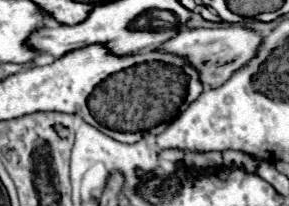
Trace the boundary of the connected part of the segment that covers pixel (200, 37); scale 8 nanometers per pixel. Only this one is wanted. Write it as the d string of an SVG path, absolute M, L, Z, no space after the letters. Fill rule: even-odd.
M223 25L217 29L191 29L191 31L183 29L161 49L185 57L199 71L203 83L207 83L209 87L219 87L233 75L233 71L237 71L257 53L259 43L261 43L261 35L257 31L251 31L241 25Z

